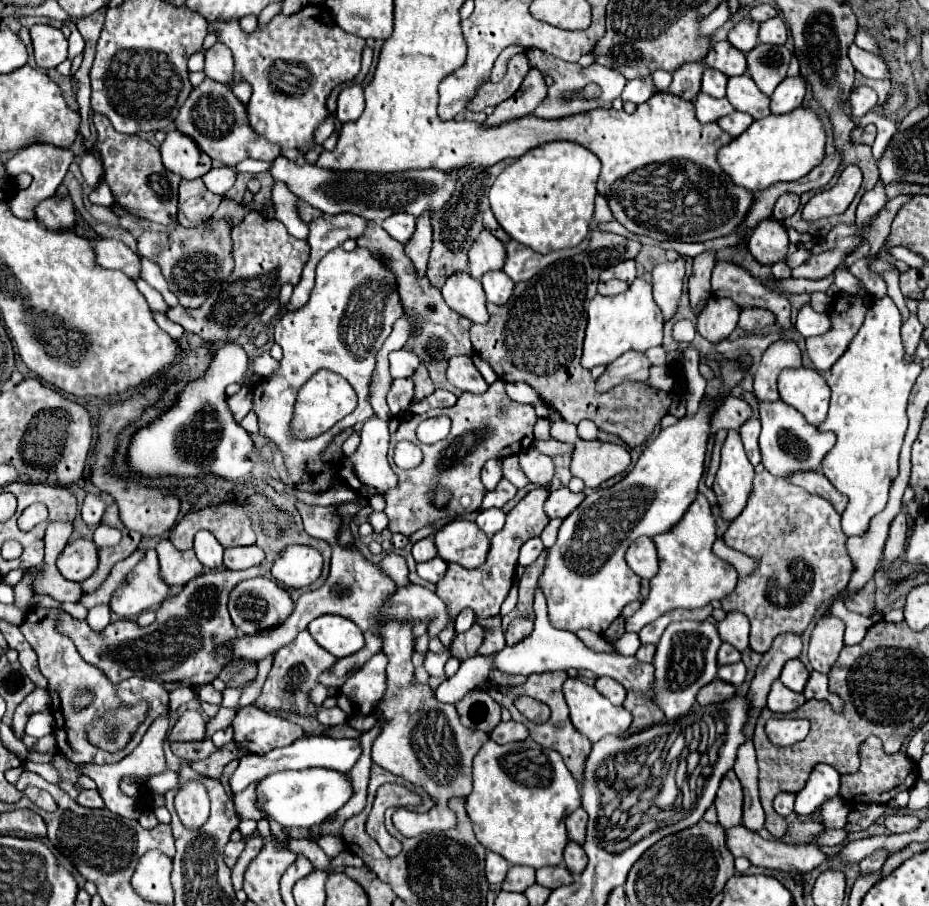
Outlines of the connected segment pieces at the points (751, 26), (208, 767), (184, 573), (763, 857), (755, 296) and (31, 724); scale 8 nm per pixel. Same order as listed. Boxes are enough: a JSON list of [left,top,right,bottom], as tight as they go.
[[729,17,759,53],[191,741,251,779],[155,539,203,587],[727,825,827,873],[711,261,791,331],[25,711,53,739]]

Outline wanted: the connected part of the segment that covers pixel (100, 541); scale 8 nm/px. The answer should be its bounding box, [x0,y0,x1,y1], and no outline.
[93,523,121,547]

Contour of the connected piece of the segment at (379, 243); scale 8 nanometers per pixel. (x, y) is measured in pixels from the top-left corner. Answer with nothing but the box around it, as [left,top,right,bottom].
[357,223,473,361]

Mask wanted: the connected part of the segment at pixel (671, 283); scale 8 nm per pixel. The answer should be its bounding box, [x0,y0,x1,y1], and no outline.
[653,257,685,321]

